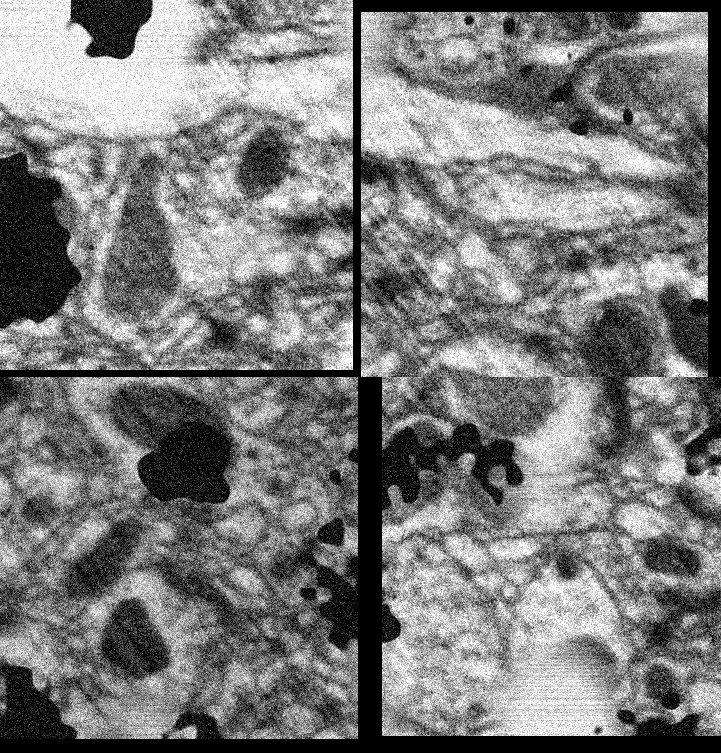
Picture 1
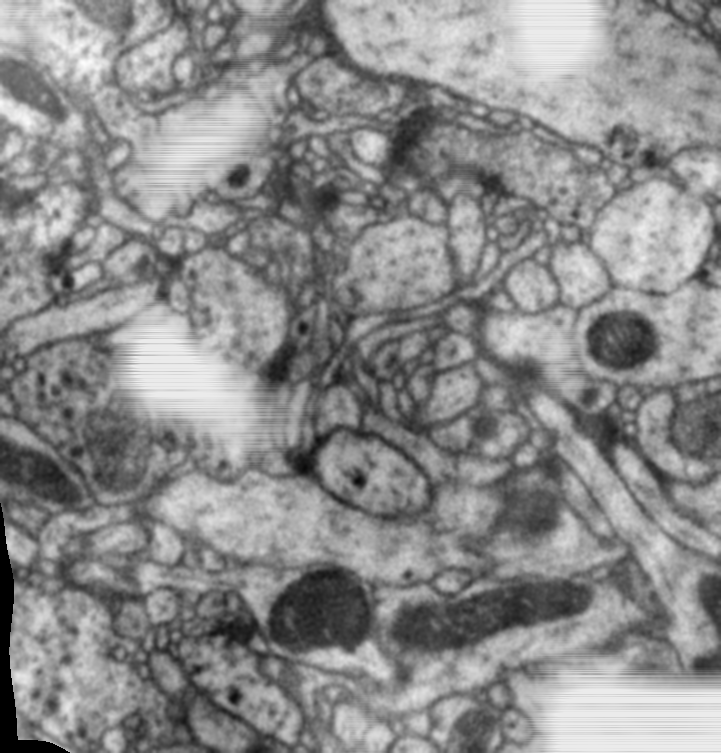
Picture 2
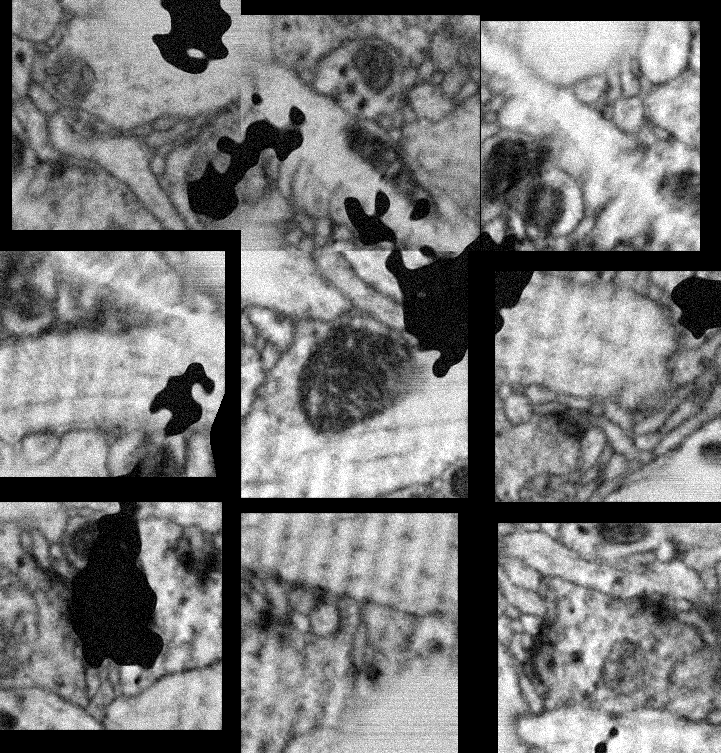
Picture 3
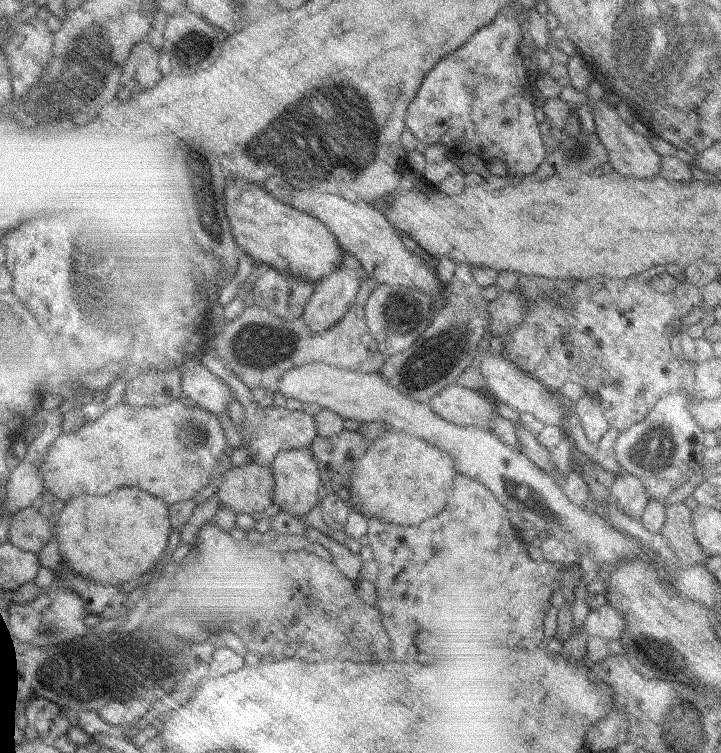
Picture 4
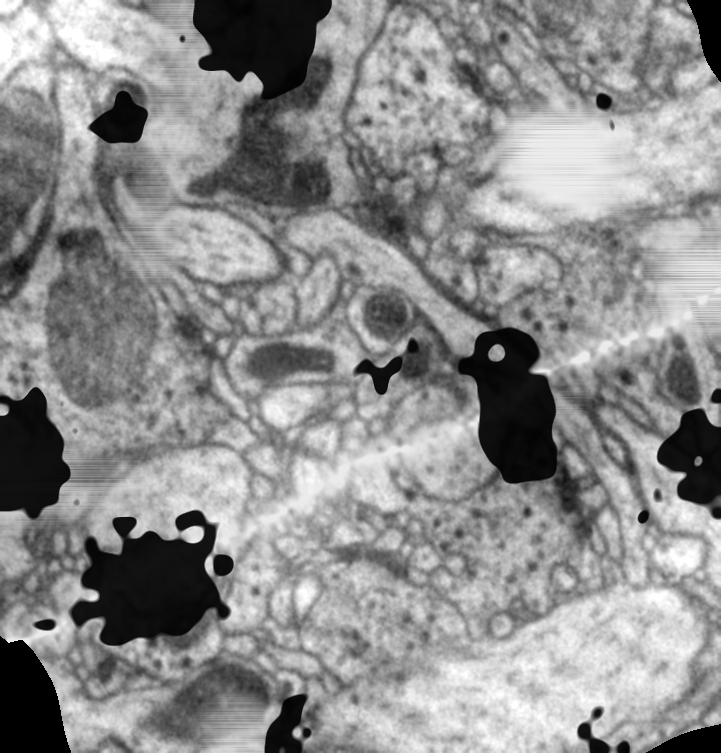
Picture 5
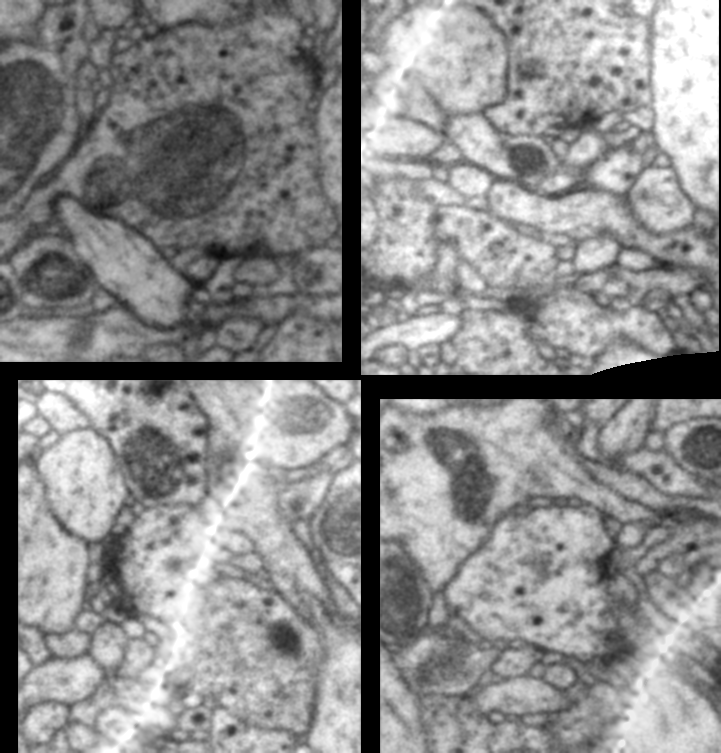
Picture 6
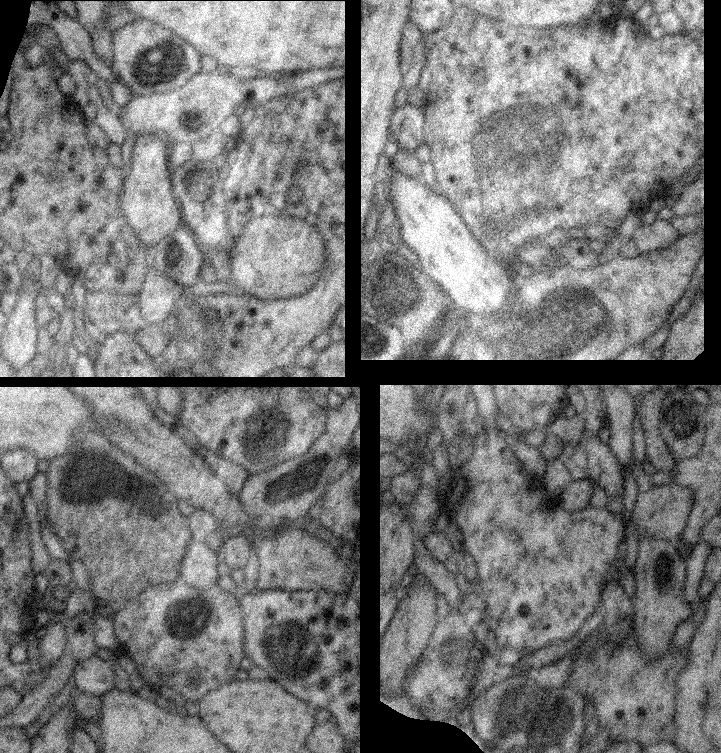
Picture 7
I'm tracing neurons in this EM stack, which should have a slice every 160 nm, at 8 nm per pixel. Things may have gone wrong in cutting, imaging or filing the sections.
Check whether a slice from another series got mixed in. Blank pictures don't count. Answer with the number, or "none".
1

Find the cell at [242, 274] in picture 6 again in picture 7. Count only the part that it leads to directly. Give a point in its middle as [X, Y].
[413, 57]

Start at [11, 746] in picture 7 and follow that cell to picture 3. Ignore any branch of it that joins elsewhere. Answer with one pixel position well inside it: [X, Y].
[688, 108]

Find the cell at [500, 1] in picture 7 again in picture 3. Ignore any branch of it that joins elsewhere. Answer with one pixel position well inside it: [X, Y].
[126, 80]

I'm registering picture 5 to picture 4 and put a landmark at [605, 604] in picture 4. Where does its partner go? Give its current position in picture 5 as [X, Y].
[657, 541]

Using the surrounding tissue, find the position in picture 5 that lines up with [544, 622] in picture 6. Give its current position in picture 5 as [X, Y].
[455, 92]

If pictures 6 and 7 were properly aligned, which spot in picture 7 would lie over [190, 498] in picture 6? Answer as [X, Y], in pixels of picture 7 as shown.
[259, 615]

